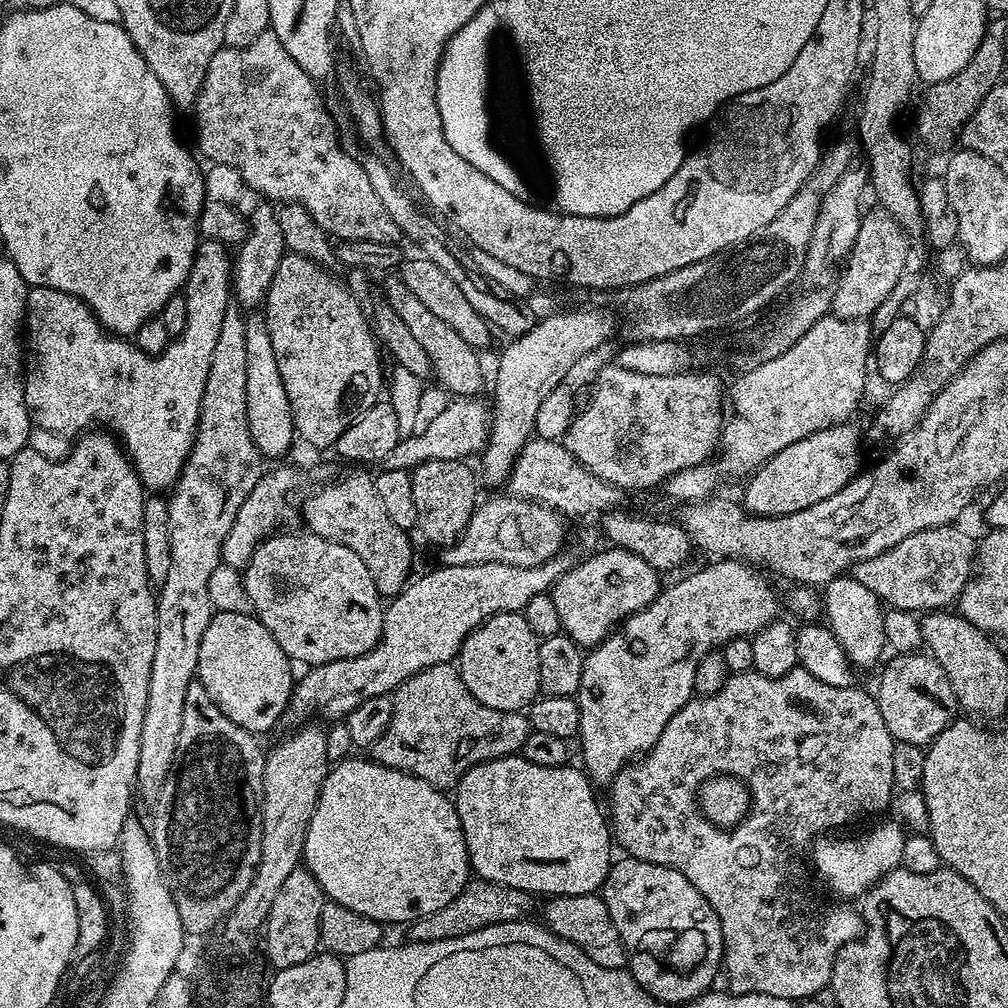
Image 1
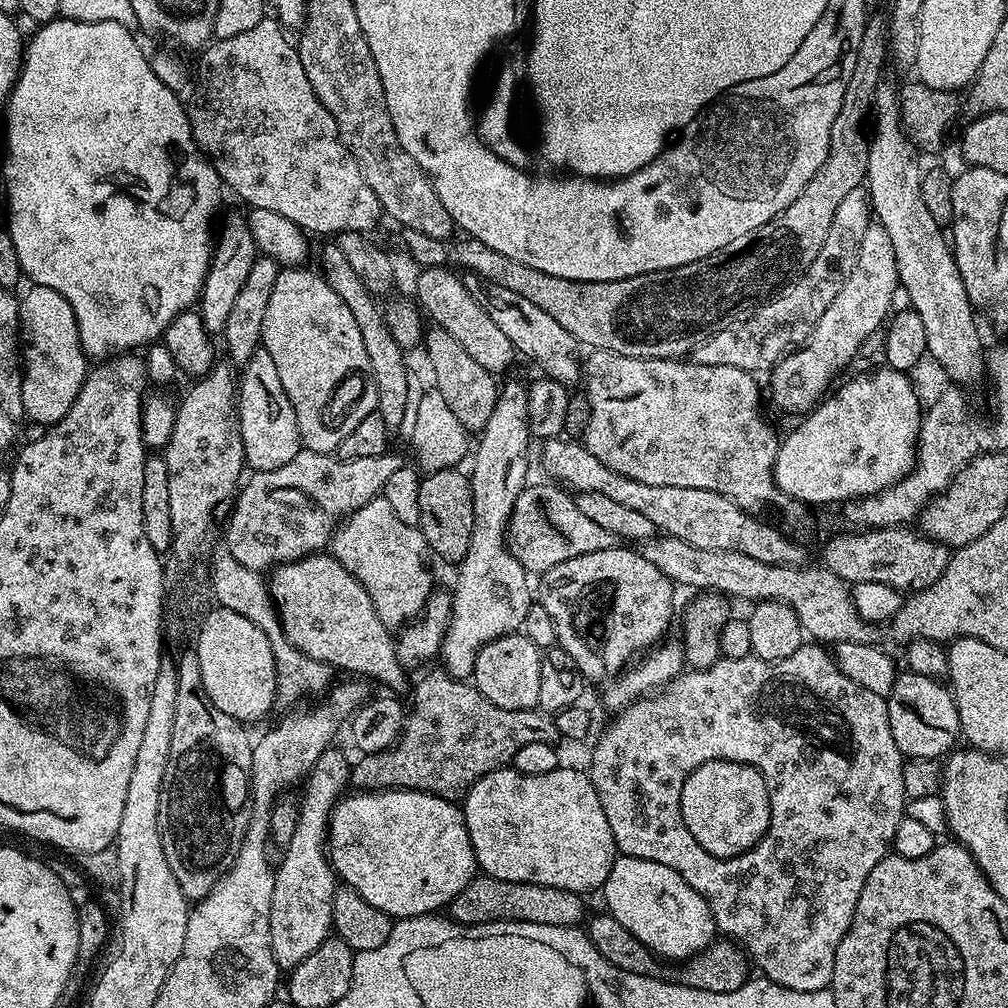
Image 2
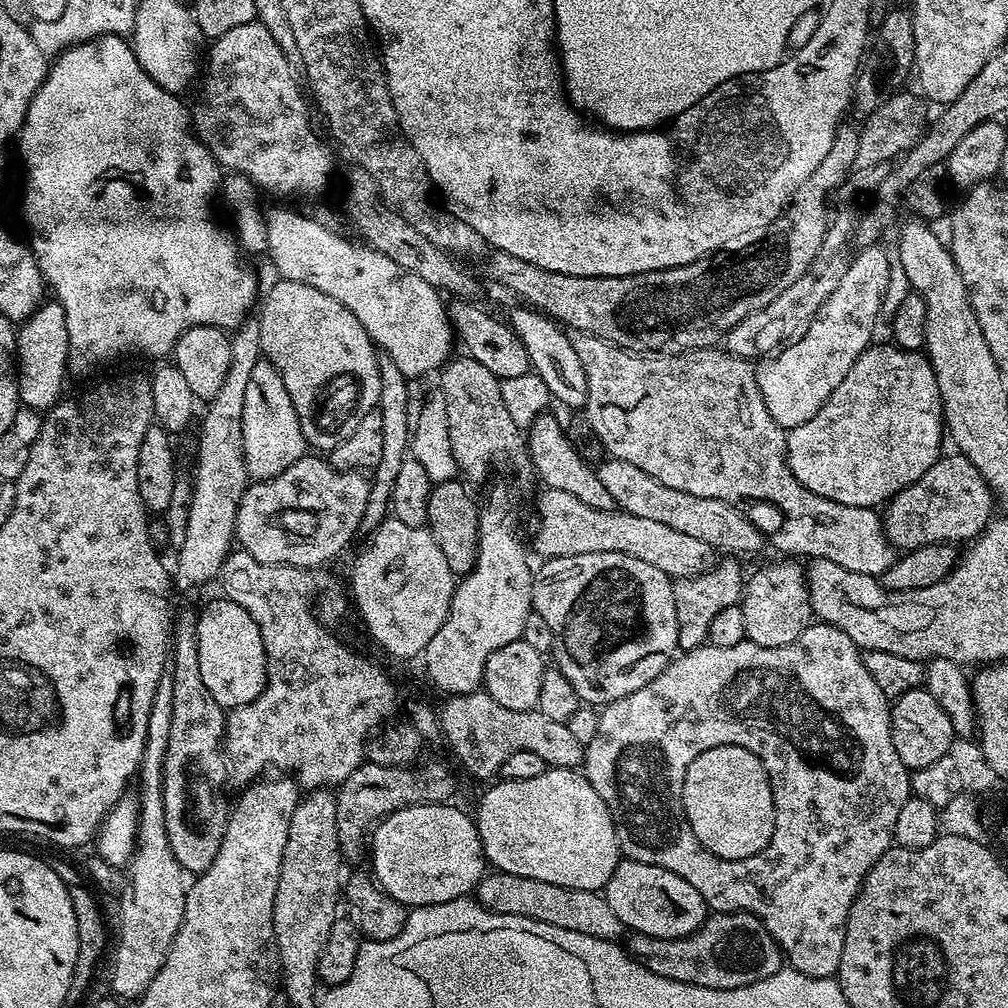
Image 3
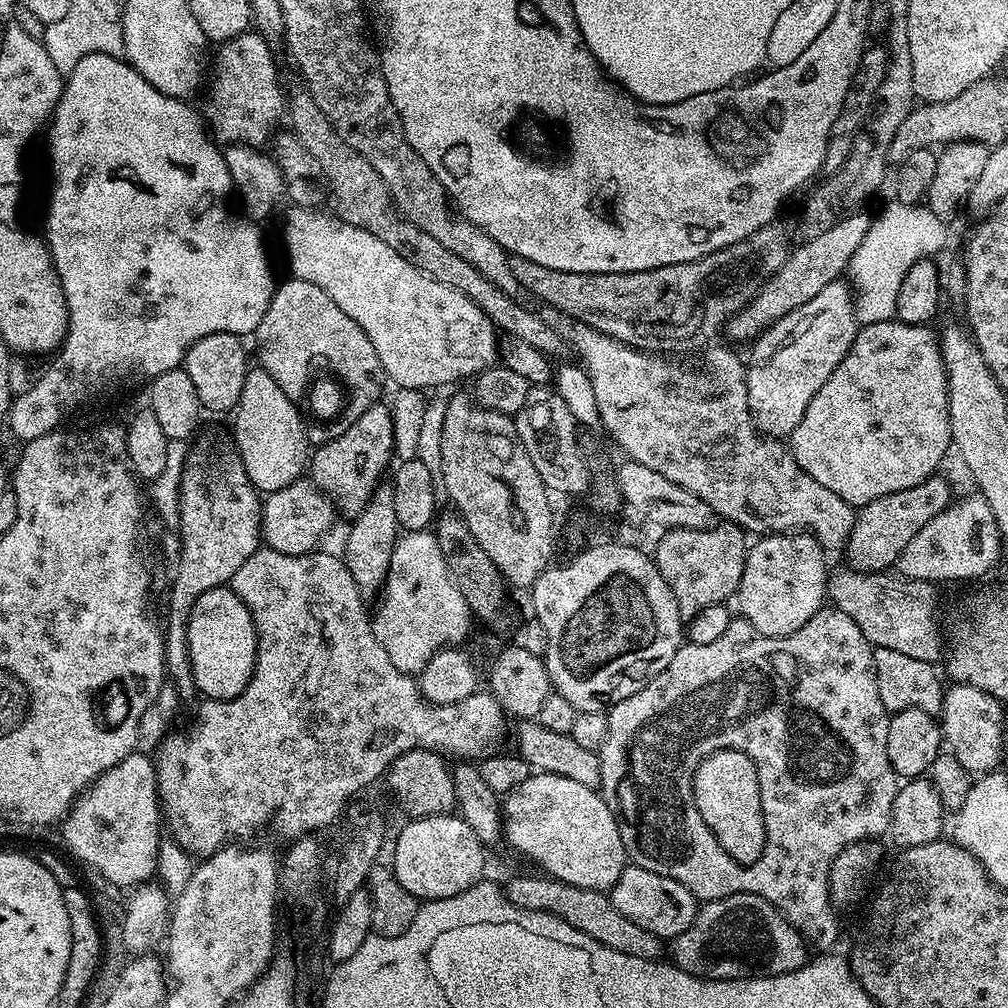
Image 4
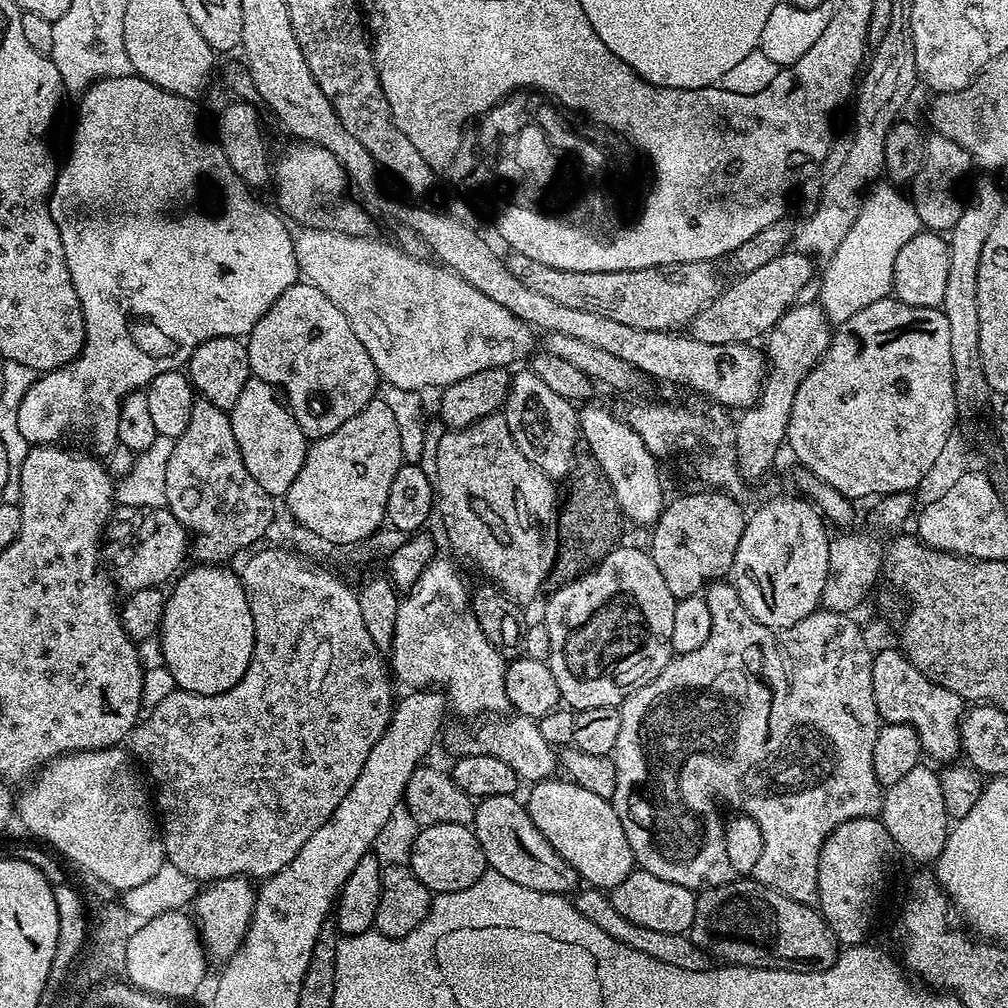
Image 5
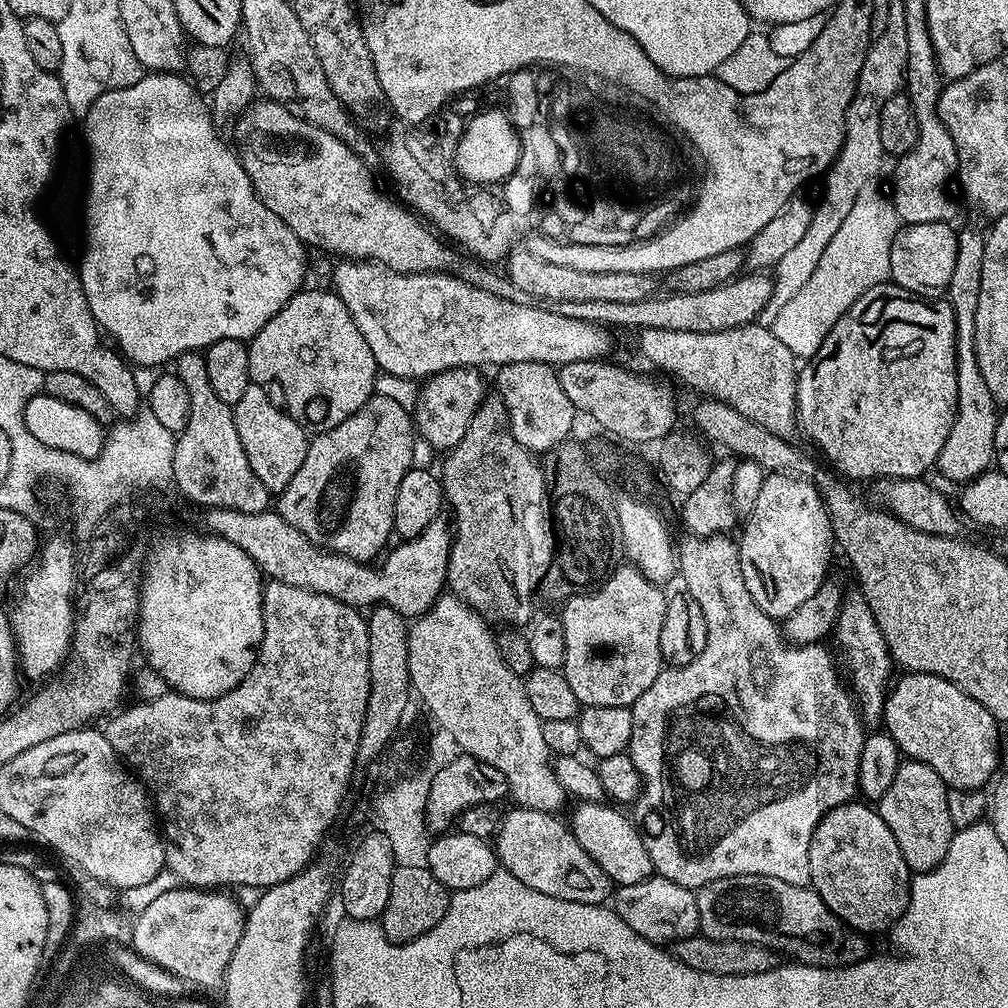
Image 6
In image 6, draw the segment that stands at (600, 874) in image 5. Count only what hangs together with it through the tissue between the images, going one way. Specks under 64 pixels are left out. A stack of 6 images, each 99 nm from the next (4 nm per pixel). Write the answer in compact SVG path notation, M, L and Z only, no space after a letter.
M580 802L575 806L577 808L573 810L572 820L570 819L572 833L582 850L590 858L594 858L598 866L602 866L604 873L612 879L613 885L637 884L653 875L654 869L643 835L625 813L624 816L620 813L623 811L619 807L609 806L604 802Z

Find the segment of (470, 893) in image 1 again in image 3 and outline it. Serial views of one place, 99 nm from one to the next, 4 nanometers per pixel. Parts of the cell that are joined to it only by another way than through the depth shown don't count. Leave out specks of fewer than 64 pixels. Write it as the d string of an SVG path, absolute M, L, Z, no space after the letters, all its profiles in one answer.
M492 870L476 885L474 899L492 912L514 914L518 918L530 918L534 922L546 922L550 926L562 926L562 930L590 934L590 938L619 941L626 932L618 914L610 910L606 898L600 892L554 886L554 882L541 882L538 878L522 878L518 874Z

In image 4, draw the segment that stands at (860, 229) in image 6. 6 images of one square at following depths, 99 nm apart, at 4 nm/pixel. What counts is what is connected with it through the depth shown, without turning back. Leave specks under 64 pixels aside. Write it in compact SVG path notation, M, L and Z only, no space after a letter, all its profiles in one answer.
M891 202L885 205L880 213L875 213L870 230L866 230L866 238L862 238L862 246L854 250L854 256L848 263L846 276L854 289L854 300L858 305L858 320L861 325L893 319L898 306L898 290L902 290L902 278L906 278L910 266L914 266L917 257L935 257L937 255L935 252L942 251L948 244L948 228L944 225L947 223L927 206Z

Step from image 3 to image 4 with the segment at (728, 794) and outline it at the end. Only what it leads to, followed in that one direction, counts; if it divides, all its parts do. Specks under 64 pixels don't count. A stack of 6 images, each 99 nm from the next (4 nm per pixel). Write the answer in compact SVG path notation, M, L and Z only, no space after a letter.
M715 749L701 760L692 776L692 800L707 828L732 860L742 865L759 863L765 848L765 820L757 768L748 755L732 749Z

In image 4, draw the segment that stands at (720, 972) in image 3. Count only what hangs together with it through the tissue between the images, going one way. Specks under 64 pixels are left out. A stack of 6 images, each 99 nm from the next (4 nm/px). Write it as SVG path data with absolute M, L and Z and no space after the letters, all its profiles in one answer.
M743 892L703 901L697 907L694 922L690 922L690 926L686 926L682 934L671 937L671 963L683 972L707 977L708 956L733 959L733 966L745 968L748 976L781 976L808 963L810 948L799 930L784 917L784 913L766 902L766 898Z

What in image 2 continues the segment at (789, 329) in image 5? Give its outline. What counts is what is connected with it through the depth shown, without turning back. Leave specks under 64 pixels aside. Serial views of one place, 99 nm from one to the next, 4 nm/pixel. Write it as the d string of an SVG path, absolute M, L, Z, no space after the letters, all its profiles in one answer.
M872 222L863 235L857 265L846 278L842 290L835 295L834 302L819 318L812 335L803 346L789 351L770 369L773 402L788 412L799 414L815 408L833 387L832 379L855 358L856 351L876 331L876 335L881 331L892 312L892 299L897 286L898 270L890 234L886 234L879 222Z

